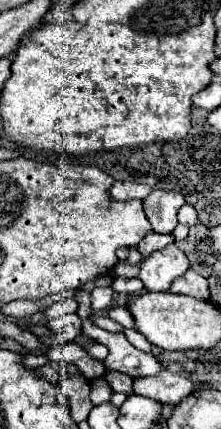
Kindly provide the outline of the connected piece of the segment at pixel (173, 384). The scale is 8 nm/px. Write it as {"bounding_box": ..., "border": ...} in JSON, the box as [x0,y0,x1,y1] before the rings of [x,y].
{"bounding_box":[133,371,199,409],"border":[[[163,371],[163,373],[151,375],[151,377],[139,377],[139,379],[133,379],[133,393],[141,395],[141,397],[157,399],[171,409],[183,397],[191,395],[193,385],[199,381],[195,373],[187,373],[187,375],[189,377]]]}

